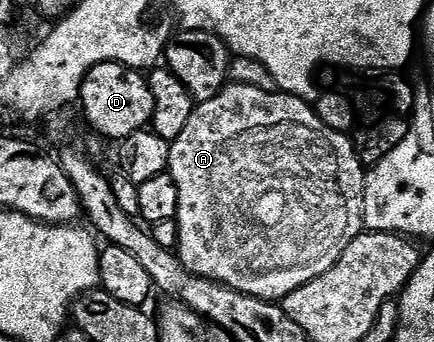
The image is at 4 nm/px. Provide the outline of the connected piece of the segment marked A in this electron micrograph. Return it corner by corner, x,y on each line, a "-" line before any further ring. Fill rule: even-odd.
229,82
217,95
205,103
196,103
192,116
185,129
171,142
172,156
168,162
168,171
178,185
178,213
175,221
180,230
178,254
186,269
214,279
227,287
251,292
259,289
263,298
282,301
294,289
314,281
326,273
340,260
342,253
365,230
364,226
364,188
366,186
366,168
356,155
356,144
343,131
335,131
316,116
315,106
300,95
286,95
279,89
267,91
264,87
255,87
252,83

